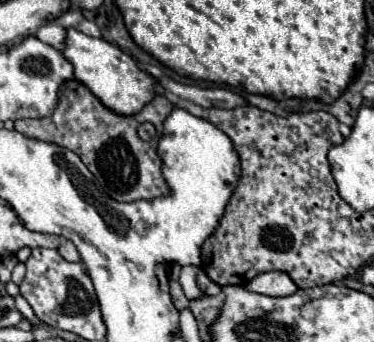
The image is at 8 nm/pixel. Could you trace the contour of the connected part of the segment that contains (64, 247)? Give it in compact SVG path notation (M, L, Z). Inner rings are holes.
M61 241L61 245L59 245L59 255L65 259L65 261L81 261L81 257L79 257L79 251L75 249L75 245L71 243L71 241Z

